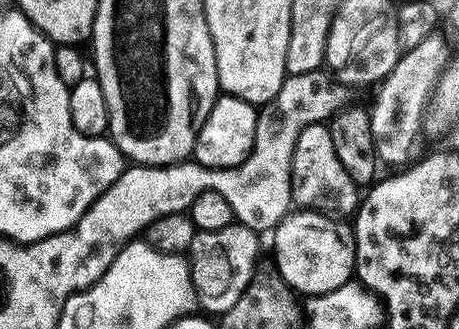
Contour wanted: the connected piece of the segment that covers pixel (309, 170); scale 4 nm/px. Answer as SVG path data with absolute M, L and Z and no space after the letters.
M318 123L303 127L295 143L291 179L293 180L293 201L298 206L313 207L318 204L316 201L330 201L335 208L349 213L357 205L359 187L351 179L351 175L343 171L343 163L339 163L339 155L335 155L335 143L331 143L328 124Z

